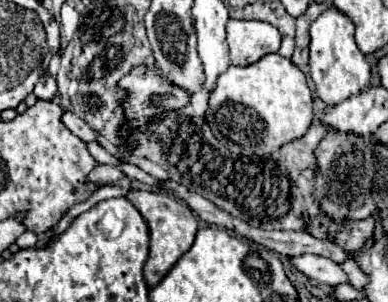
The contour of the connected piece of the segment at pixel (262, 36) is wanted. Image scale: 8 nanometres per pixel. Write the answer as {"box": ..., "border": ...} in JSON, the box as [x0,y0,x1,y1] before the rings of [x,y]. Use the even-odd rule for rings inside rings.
{"box":[227,19,281,65],"border":[[[231,19],[227,23],[227,43],[233,65],[251,65],[263,55],[279,51],[281,33],[265,21]]]}

